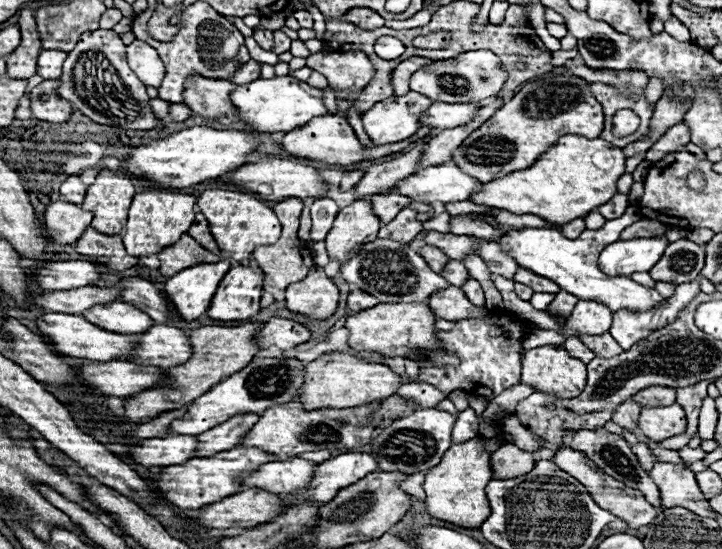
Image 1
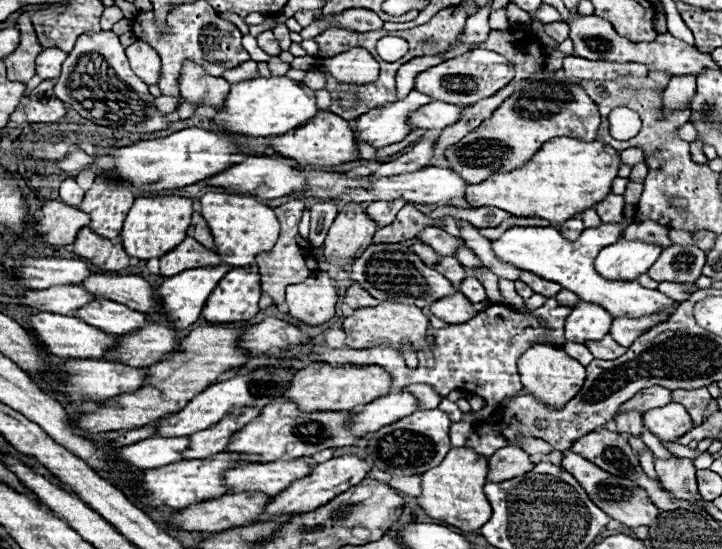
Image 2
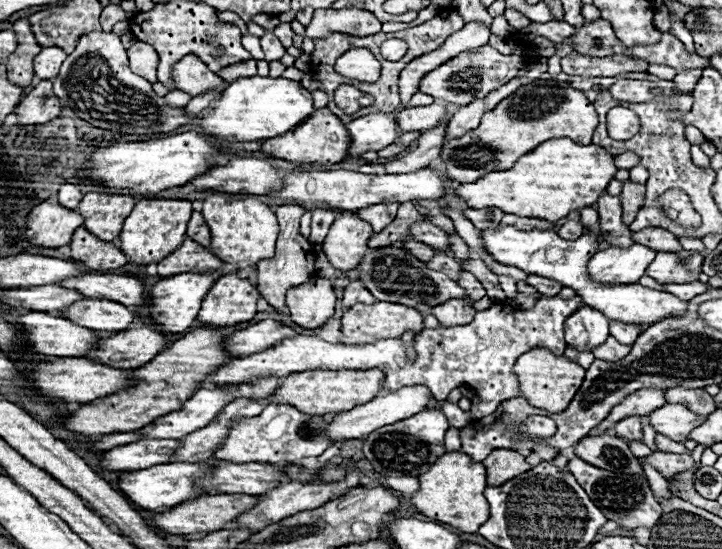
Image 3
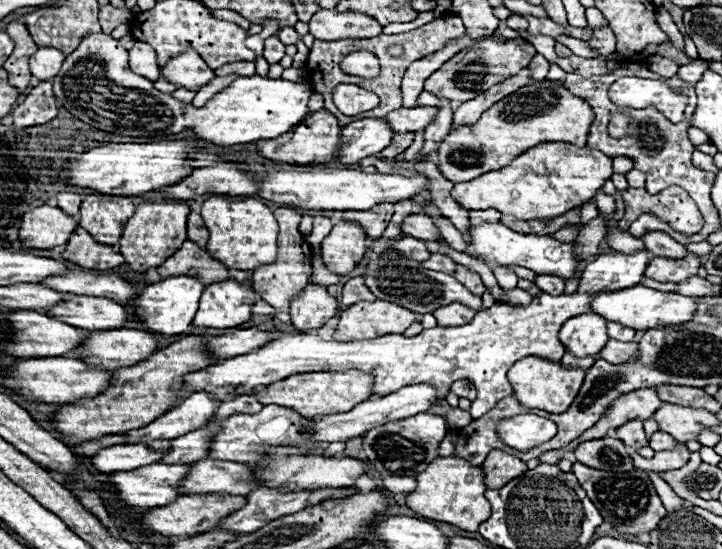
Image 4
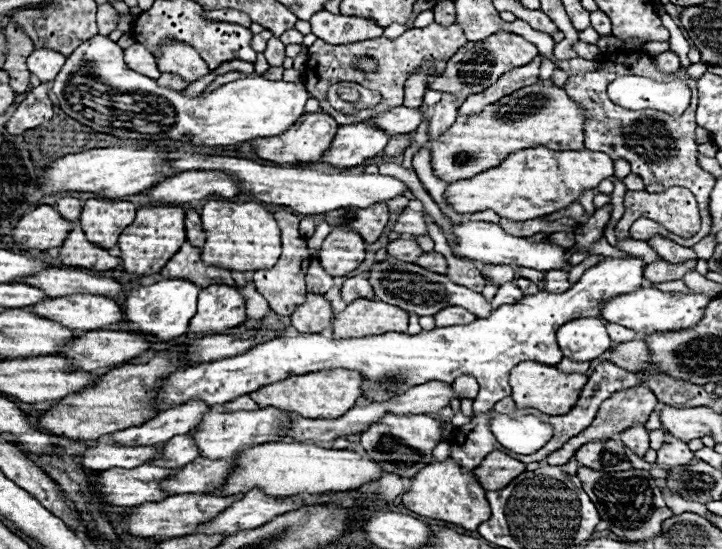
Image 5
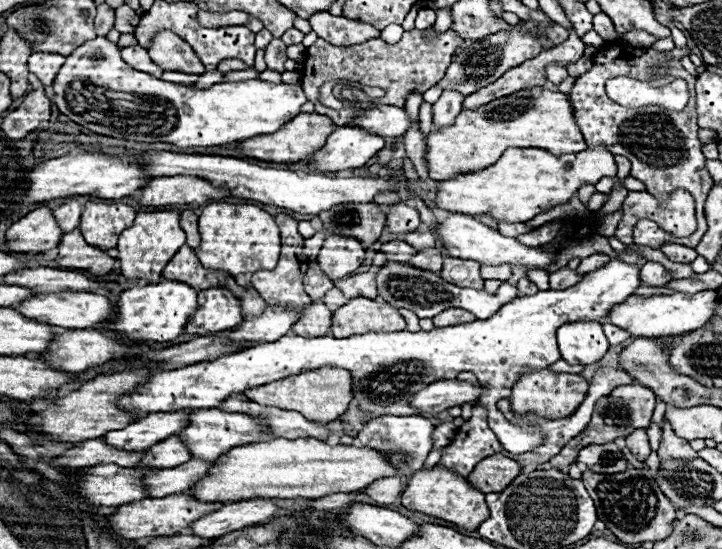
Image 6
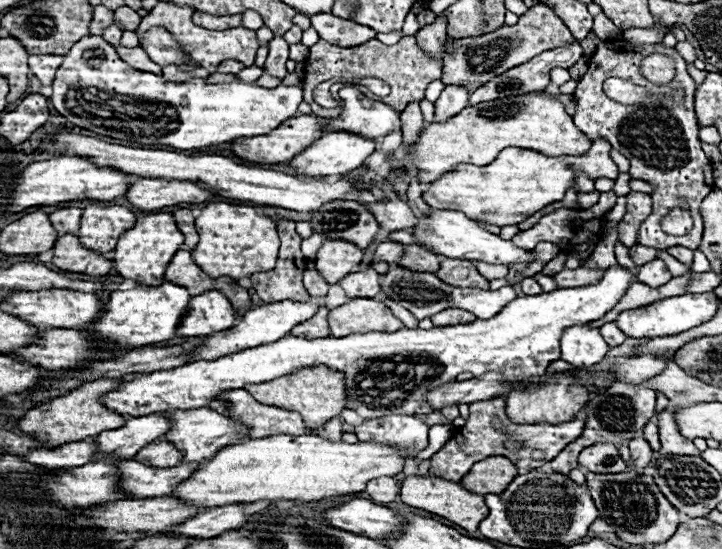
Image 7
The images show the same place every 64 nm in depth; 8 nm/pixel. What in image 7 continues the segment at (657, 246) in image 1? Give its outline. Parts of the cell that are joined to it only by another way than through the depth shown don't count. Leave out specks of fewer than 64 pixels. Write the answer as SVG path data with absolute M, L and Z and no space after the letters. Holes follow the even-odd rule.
M614 264L604 270L604 276L596 284L560 288L536 296L516 298L490 320L438 326L432 330L402 328L398 332L366 332L350 334L344 338L328 336L306 340L288 334L272 344L246 348L216 360L198 360L180 368L142 374L120 384L118 390L104 396L104 402L114 412L128 416L204 408L226 390L244 388L246 384L270 382L304 366L310 368L324 364L346 374L346 406L354 408L362 418L390 416L396 412L414 416L420 412L430 412L430 408L422 404L424 392L428 392L428 388L456 380L460 372L472 372L476 378L486 372L498 372L502 376L504 388L510 388L512 380L542 376L548 364L560 358L560 330L568 328L568 324L600 320L616 306L616 302L626 294L634 280L634 272Z

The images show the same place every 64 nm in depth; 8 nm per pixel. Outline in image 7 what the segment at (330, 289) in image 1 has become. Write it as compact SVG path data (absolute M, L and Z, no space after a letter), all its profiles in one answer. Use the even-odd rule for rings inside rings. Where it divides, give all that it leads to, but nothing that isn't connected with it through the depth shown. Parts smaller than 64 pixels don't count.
M326 306L318 308L318 312L316 312L312 318L308 318L308 320L304 320L304 322L296 324L296 326L292 328L292 334L296 334L296 336L308 336L308 338L330 336L328 312L330 312L330 310L328 310Z

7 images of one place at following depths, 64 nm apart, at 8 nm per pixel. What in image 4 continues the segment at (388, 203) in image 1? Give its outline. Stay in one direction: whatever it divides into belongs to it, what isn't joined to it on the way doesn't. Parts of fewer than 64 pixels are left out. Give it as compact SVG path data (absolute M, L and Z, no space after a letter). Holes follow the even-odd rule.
M376 204L374 208L366 210L366 212L330 212L330 220L332 224L338 224L340 220L352 220L358 222L360 226L366 228L368 238L380 238L384 228L388 226L388 222L392 220L394 214L394 204Z

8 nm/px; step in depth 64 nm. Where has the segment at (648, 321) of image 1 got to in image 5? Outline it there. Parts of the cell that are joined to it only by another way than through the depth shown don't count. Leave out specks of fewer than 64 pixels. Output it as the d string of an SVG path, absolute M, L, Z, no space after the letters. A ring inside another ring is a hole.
M606 322L606 330L608 330L608 334L610 334L610 338L612 338L612 342L624 342L624 340L632 340L634 338L634 330L630 330L630 328L624 328L624 326L620 326L620 324L612 324L612 322Z

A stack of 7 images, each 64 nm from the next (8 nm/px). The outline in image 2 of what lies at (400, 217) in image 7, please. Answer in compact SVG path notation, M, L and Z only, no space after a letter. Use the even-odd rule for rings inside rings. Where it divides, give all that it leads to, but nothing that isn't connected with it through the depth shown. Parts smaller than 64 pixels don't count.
M426 226L420 236L418 236L420 242L432 246L440 256L454 256L456 250L460 246L464 246L464 240L462 238L454 238L450 234L446 234L444 230L440 228L432 228L432 226Z

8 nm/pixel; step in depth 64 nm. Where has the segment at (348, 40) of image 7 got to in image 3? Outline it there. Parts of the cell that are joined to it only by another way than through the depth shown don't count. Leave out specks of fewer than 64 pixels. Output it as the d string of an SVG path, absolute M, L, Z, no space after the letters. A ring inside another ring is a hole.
M348 8L344 12L316 10L312 22L306 26L306 38L328 36L328 32L348 32L352 36L370 36L380 32L382 22L372 16L372 12L364 12L358 8Z

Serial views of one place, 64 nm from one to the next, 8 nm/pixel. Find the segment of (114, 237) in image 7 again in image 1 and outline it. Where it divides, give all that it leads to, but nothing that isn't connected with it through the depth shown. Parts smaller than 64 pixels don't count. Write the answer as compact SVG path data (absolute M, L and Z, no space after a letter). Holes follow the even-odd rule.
M104 168L96 176L96 182L88 186L82 208L94 212L92 226L98 232L118 234L126 224L128 208L134 194L136 186L130 174L122 170L112 172Z

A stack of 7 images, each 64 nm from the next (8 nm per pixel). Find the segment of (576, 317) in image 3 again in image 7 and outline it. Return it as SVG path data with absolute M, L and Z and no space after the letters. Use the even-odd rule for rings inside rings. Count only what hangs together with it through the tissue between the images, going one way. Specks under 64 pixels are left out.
M576 324L562 332L560 348L562 348L560 358L564 362L582 368L598 364L606 356L610 346L604 342L598 328L590 328L588 324Z

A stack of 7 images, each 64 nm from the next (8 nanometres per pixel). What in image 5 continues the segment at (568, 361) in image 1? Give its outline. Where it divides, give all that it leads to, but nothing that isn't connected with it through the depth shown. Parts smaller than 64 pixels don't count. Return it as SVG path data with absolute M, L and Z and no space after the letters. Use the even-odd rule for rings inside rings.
M520 362L510 372L510 386L512 386L512 398L518 408L538 408L544 414L560 416L572 408L572 404L578 400L580 388L584 388L588 376L586 374L564 374L556 366L540 364L540 362Z

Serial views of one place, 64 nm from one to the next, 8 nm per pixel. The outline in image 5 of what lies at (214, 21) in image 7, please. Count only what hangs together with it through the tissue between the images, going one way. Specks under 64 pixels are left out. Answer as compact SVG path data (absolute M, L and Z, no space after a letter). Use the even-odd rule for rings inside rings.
M216 10L216 12L204 12L204 18L208 20L218 20L218 22L230 22L230 24L240 24L244 28L250 28L252 20L248 20L248 16L244 16L242 12L236 10Z

